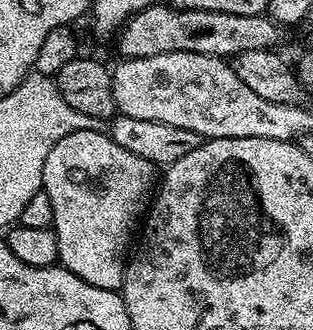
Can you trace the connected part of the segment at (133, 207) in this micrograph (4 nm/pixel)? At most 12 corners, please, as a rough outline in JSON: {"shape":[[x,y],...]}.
{"shape":[[101,130],[41,186],[67,271],[112,292],[158,176]]}

